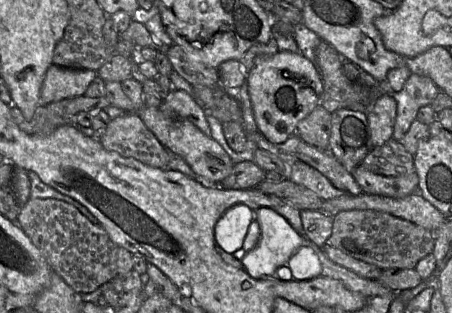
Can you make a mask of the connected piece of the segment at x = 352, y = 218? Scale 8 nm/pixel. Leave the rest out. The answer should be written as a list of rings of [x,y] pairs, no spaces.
[[[350,210],[342,211],[333,216],[332,233],[326,244],[337,248],[357,260],[373,264],[382,270],[411,269],[416,267],[419,260],[433,253],[435,233],[386,212],[376,210]]]

